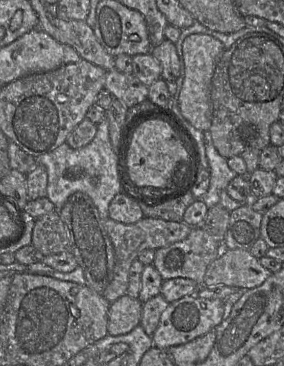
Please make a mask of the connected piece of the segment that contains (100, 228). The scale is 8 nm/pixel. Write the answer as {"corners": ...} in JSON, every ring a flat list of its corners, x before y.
{"corners":[[83,192,72,194,57,211,67,227,72,254,84,271,87,286,104,297,103,291,113,281,116,266,115,251,105,227,105,219,101,217,91,197]]}

